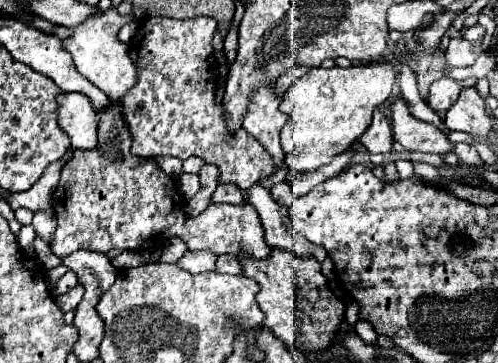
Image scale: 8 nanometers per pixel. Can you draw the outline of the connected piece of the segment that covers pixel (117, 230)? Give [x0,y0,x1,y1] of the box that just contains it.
[50,105,270,259]

